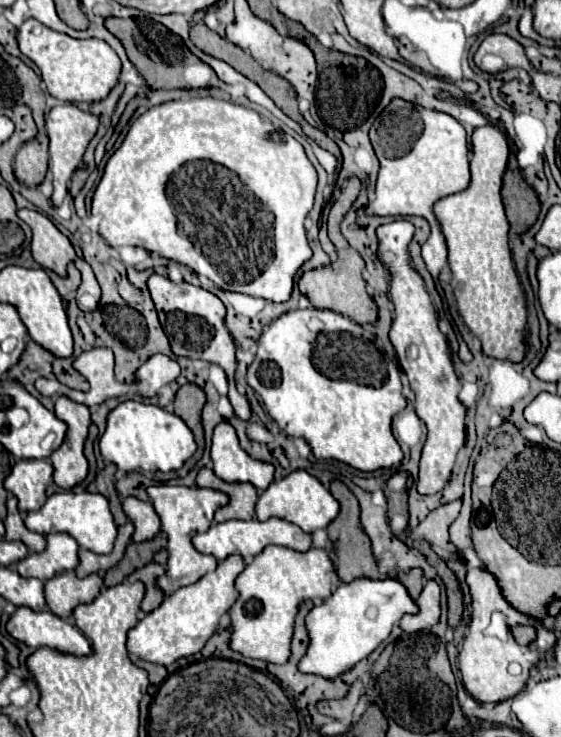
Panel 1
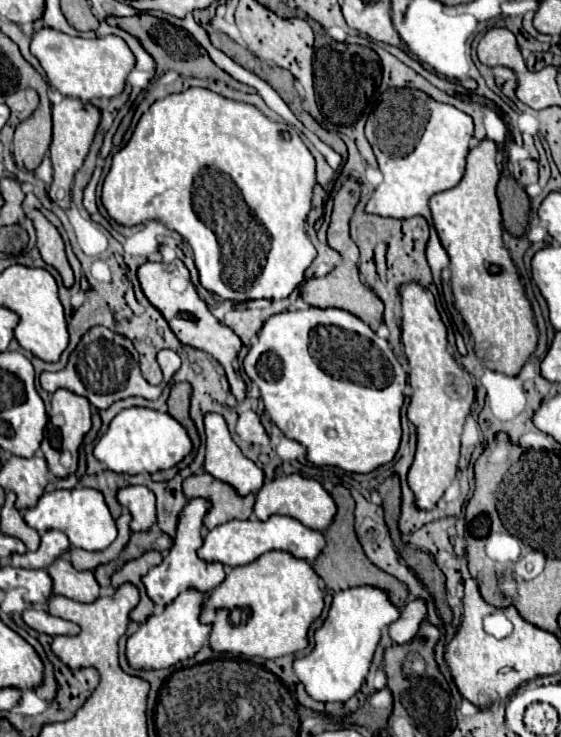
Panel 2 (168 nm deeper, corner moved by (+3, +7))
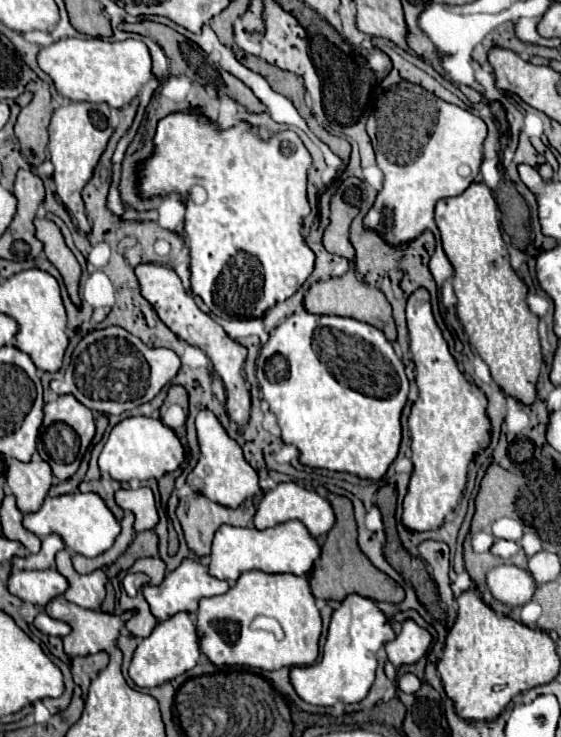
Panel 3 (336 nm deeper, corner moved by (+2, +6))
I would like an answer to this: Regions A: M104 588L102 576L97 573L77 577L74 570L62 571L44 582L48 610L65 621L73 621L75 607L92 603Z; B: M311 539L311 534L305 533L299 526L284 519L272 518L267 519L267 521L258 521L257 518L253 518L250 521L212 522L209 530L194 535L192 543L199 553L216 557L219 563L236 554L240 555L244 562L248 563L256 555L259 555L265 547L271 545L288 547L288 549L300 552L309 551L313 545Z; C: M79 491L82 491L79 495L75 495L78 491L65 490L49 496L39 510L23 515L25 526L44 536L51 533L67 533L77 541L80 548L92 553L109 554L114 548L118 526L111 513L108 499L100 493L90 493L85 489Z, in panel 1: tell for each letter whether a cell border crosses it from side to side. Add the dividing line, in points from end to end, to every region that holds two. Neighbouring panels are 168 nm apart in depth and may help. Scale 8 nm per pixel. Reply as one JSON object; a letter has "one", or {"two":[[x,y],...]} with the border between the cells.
{"A":"one","B":"one","C":"one"}

